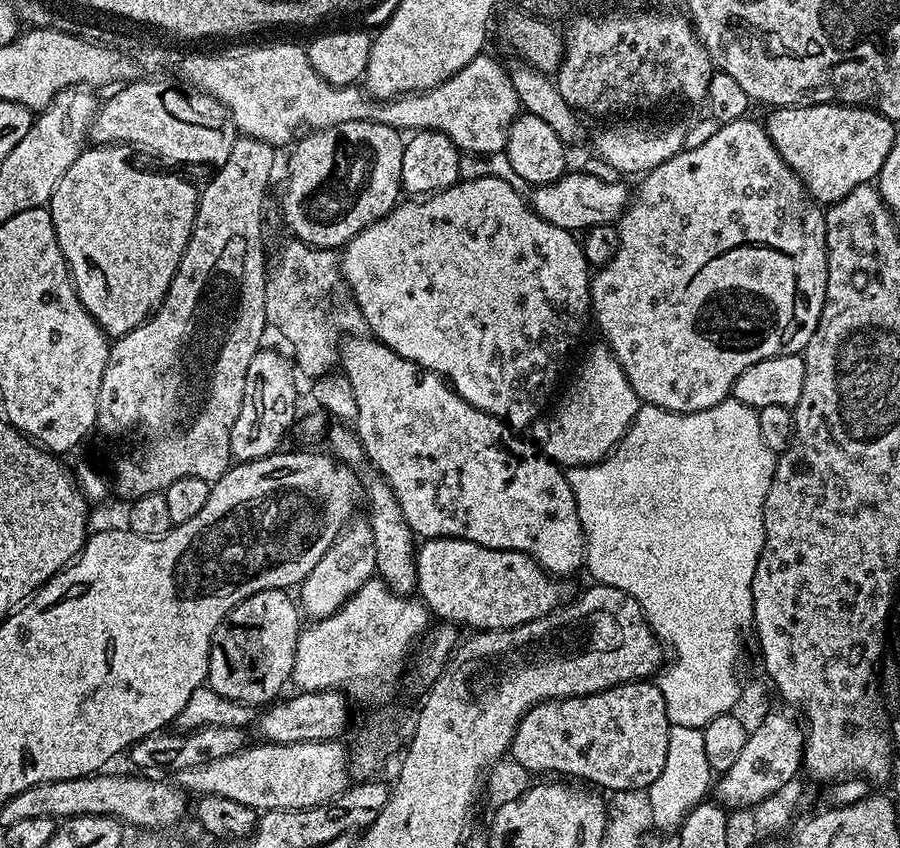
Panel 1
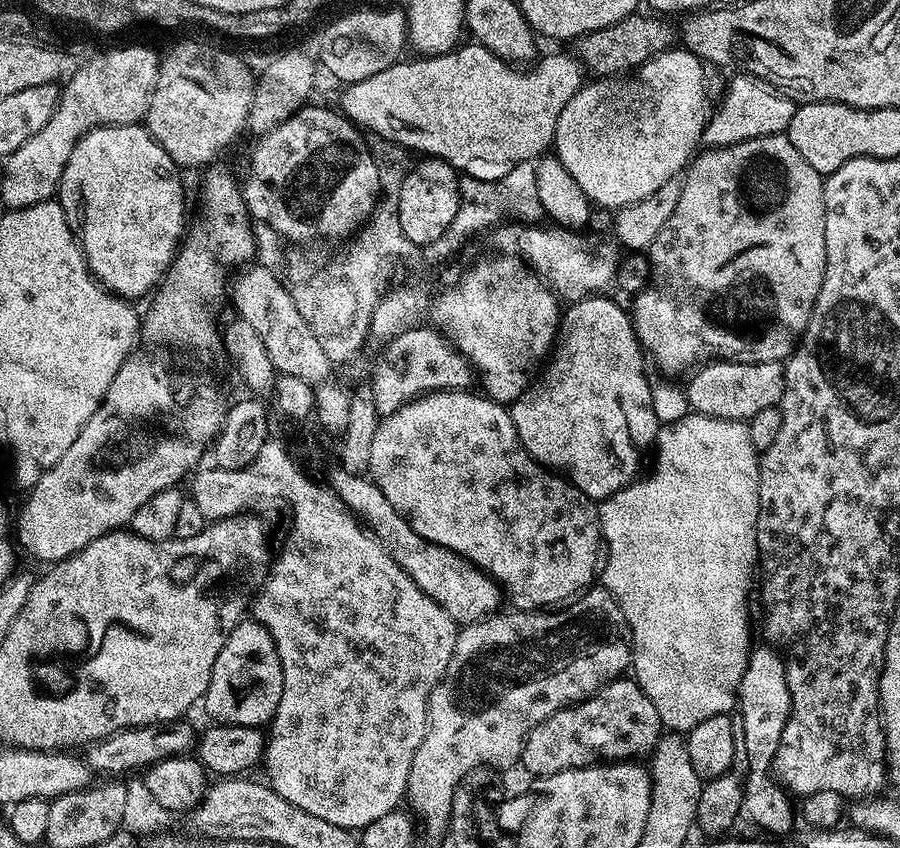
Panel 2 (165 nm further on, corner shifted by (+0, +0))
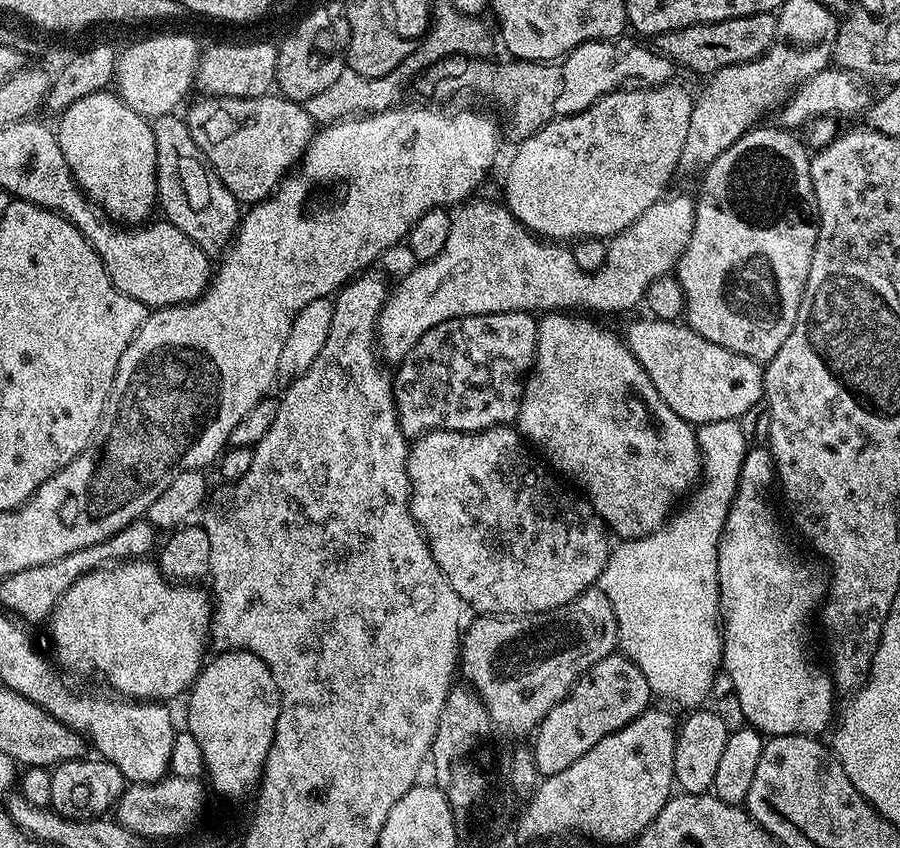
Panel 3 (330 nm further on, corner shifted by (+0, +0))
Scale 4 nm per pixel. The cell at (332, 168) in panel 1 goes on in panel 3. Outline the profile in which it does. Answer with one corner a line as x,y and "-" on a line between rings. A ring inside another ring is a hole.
279,94
258,98
204,96
186,112
188,129
208,159
208,165
241,205
267,200
281,179
303,157
314,135
314,121
297,101

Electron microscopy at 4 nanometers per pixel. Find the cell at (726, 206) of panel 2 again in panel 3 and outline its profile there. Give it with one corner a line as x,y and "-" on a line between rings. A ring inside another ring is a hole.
780,126
762,127
752,127
749,132
742,134
742,138
738,138
738,142
734,142
734,146
730,146
730,150
718,154
718,158
714,158
714,162
703,169
704,181
700,184
700,193
695,193
694,196
696,201
694,230
690,234
690,242
686,242
686,250
682,250
680,260
674,269
674,275
686,294
684,316
688,327
694,329
702,338
706,338
726,350
749,356
752,360
767,362
774,358
774,354
778,354
782,342
786,342
786,338
790,338
790,330
794,330
794,322
798,318
798,306
802,302
806,278
810,274
810,262
814,258
814,246
820,225
816,215
814,186
810,182
810,152
805,141
801,137
799,140
796,137
799,135

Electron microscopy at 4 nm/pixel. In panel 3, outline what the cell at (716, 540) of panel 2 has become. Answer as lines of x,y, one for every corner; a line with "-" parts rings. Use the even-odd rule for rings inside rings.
723,420
722,422
710,422
709,424
701,424
696,428
696,441
700,447
700,463
702,465
702,475
694,489
687,497
686,503
679,510
673,511
672,515
664,521
664,524
656,532
652,532
648,536
643,536
637,540
625,540
617,543
611,549
606,566
602,570
598,587
604,591
606,598
610,598
610,606
614,606
614,618
616,619
616,638
618,648
623,655
629,656
634,662
634,666
638,666
638,670
642,670
646,682
650,686
653,697
669,700
672,704
681,704
684,710
695,710
705,703
704,699
712,696
712,683
717,672
722,668
722,628
718,623
720,614
720,583
718,582
718,546
720,545
720,531
724,528
726,522
726,514
732,505
732,499
736,493
738,486
738,478
740,477
740,467
744,461
744,455
749,450
749,442
742,434
739,420

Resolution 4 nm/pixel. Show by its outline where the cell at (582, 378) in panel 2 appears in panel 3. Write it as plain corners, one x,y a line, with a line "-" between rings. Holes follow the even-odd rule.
557,310
541,315
537,319
536,362
532,366
527,382
524,384
524,397
520,403
520,415
518,417
518,431
533,449
536,447
544,451
545,457
543,456
543,459
557,473
560,471
561,474
559,473
559,475
561,477
569,476
577,484
575,487
592,503
592,508
604,519
605,525
615,535
616,532
620,535
619,539
621,541
637,540
661,528
677,505
695,489
702,475
700,447
696,441
696,428
678,414
674,414
674,410
670,410
670,406
666,406
666,402
662,402
662,394
658,394
658,390
654,390
654,382
650,382
646,370
642,370
638,358
634,358
634,354
628,349
627,343
621,337
619,340
610,329
603,328
602,325
595,324
594,321
587,320
587,318
592,319
584,314
569,314
567,311

